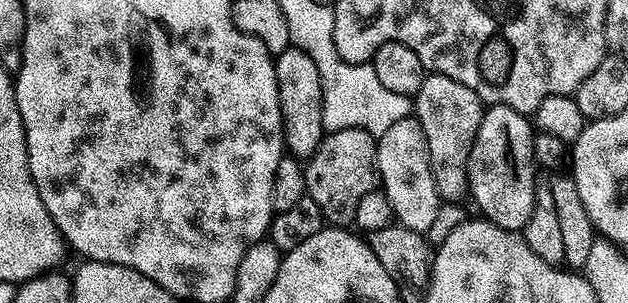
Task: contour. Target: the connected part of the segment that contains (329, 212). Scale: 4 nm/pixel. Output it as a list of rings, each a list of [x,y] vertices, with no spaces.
[[[362,129],[326,132],[312,157],[304,162],[305,192],[308,197],[315,199],[330,226],[352,226],[361,200],[378,188],[377,143],[378,138],[374,134]]]

